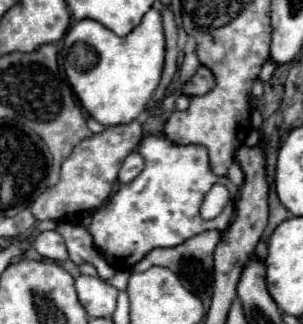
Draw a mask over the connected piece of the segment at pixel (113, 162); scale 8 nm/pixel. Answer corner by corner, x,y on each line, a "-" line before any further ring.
133,120
129,124
109,126
101,134
93,134
91,138
85,138
83,142
79,142
61,166
59,184
55,188
49,188
47,192
43,192
31,204
31,210
33,210
35,218
37,220
63,220
63,222
71,220
71,222
75,222
79,218
65,218
71,208
73,208
73,212
77,212
77,210
85,210
85,212
97,210
107,200
107,196
111,194
113,184
117,180
117,172
121,170
123,160
133,150
137,150
141,138
143,138
141,122

